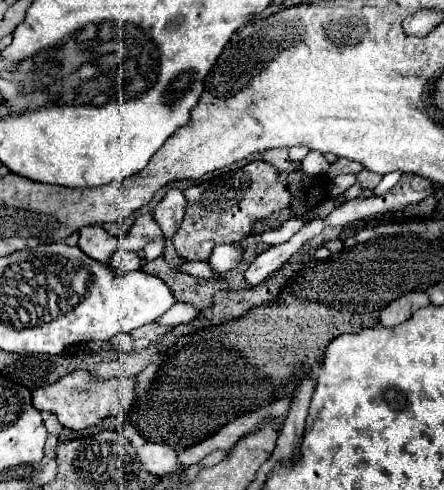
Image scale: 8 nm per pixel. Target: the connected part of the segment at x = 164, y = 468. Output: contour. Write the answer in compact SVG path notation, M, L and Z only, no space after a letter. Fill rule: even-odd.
M145 442L143 446L139 446L135 450L135 456L137 456L137 462L141 462L143 468L153 474L167 474L167 472L175 472L179 468L175 450L165 444Z

